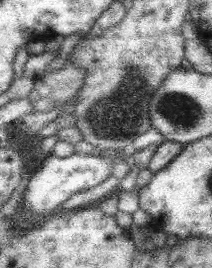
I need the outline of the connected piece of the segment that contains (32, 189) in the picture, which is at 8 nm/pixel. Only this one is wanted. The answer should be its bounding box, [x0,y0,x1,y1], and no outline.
[23,151,112,217]

